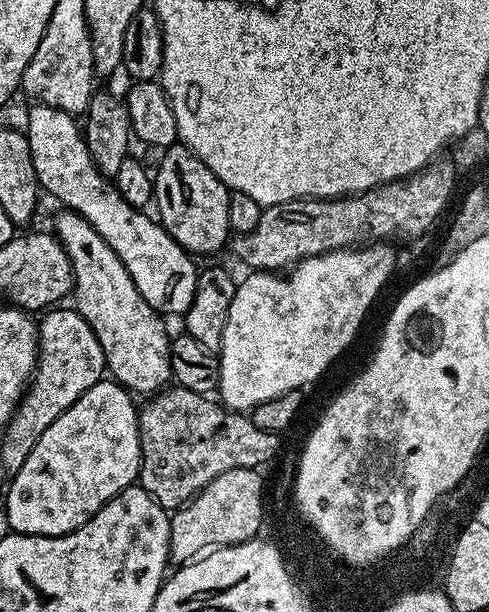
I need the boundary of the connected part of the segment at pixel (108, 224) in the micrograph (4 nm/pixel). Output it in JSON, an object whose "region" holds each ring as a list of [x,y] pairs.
{"region":[[[41,103],[31,104],[30,114],[26,117],[24,132],[28,139],[28,147],[32,151],[32,167],[36,167],[36,179],[43,190],[46,189],[69,212],[79,213],[88,224],[116,251],[116,255],[124,263],[128,275],[132,275],[132,283],[136,283],[136,291],[160,315],[177,313],[183,315],[192,305],[196,293],[196,283],[200,272],[199,266],[194,266],[195,258],[187,253],[181,245],[172,239],[172,235],[149,212],[133,209],[124,203],[124,195],[114,186],[111,178],[104,176],[92,163],[92,155],[86,146],[83,130],[73,116],[56,107],[48,107]]]}

